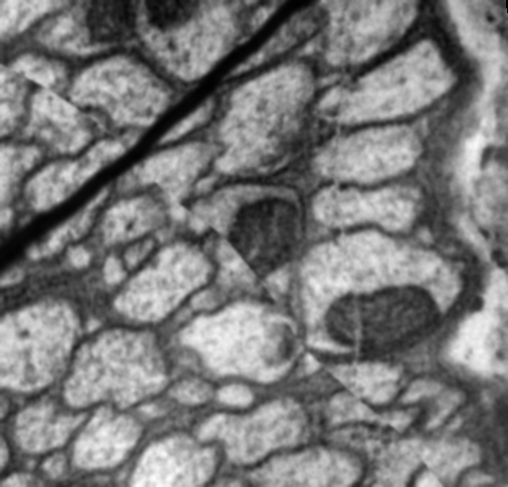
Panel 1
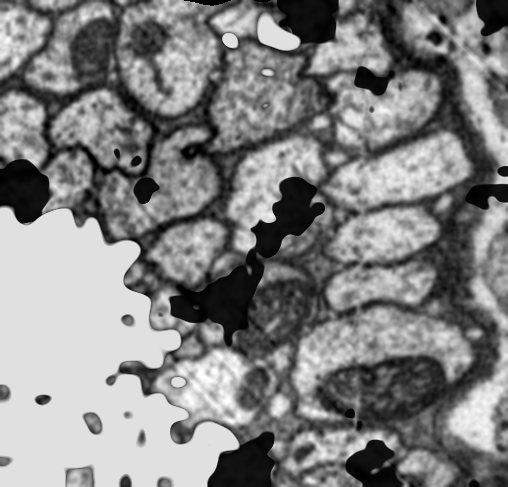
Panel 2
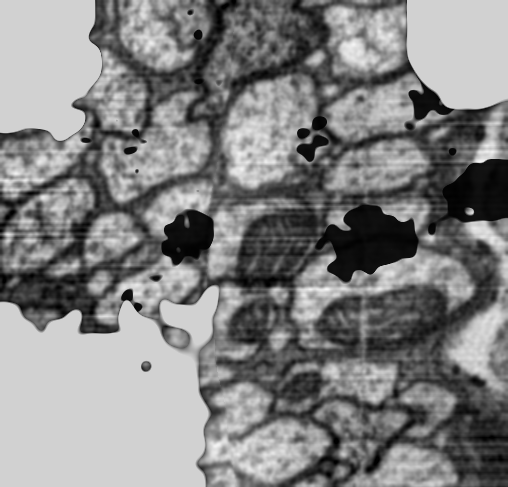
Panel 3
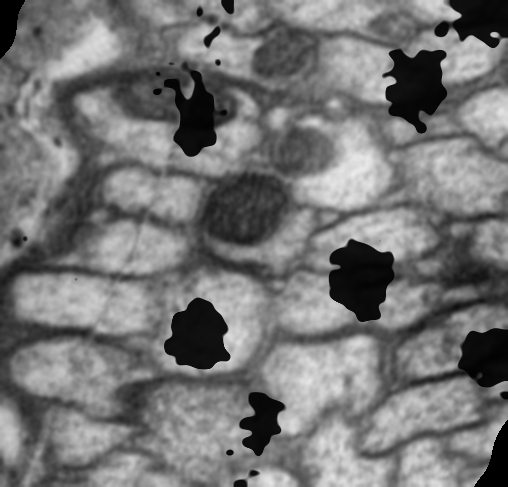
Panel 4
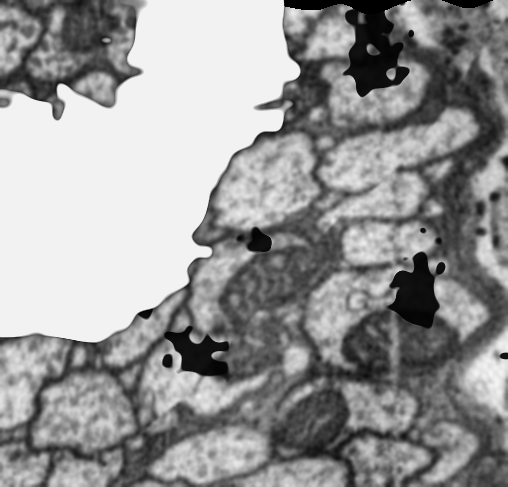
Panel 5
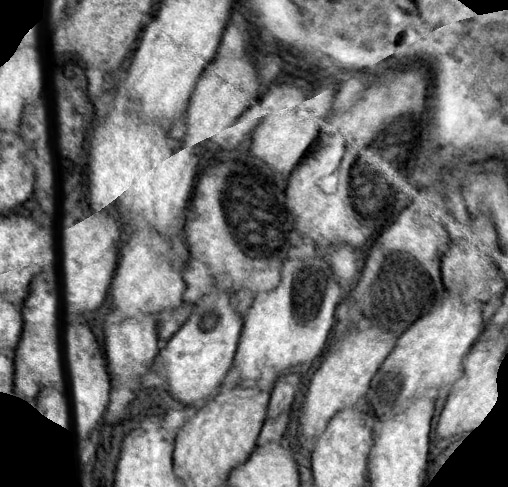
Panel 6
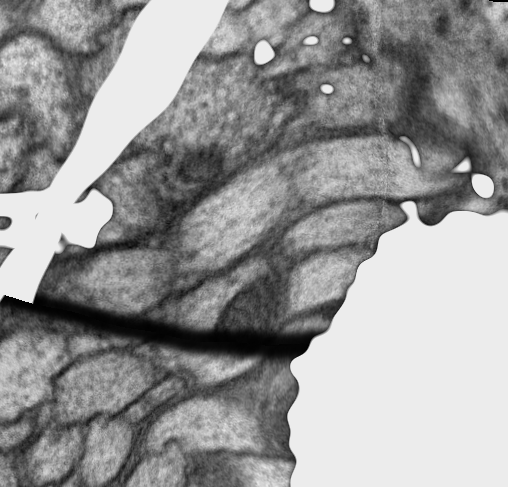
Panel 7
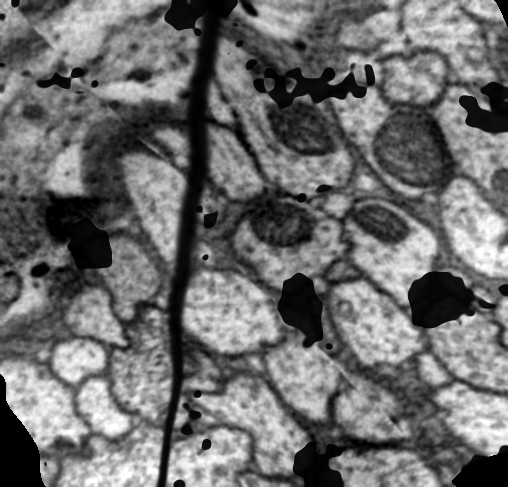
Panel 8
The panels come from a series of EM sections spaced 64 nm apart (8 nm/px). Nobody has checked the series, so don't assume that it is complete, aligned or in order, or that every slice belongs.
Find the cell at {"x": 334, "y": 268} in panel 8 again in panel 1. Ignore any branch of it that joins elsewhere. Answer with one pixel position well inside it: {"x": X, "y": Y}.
{"x": 209, "y": 299}

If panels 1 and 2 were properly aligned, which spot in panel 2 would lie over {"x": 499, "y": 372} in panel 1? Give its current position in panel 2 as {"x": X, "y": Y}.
{"x": 502, "y": 444}

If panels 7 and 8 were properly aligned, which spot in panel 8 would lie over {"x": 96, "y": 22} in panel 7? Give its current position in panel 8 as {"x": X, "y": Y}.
{"x": 142, "y": 428}

